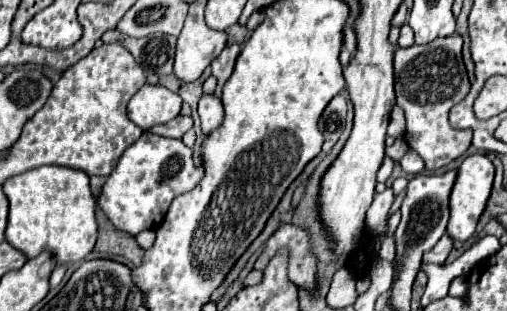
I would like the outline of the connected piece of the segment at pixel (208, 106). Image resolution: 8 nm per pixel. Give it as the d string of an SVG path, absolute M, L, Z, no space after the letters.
M202 95L198 103L198 115L202 121L202 133L210 135L224 121L224 109L222 109L220 99L216 95Z

